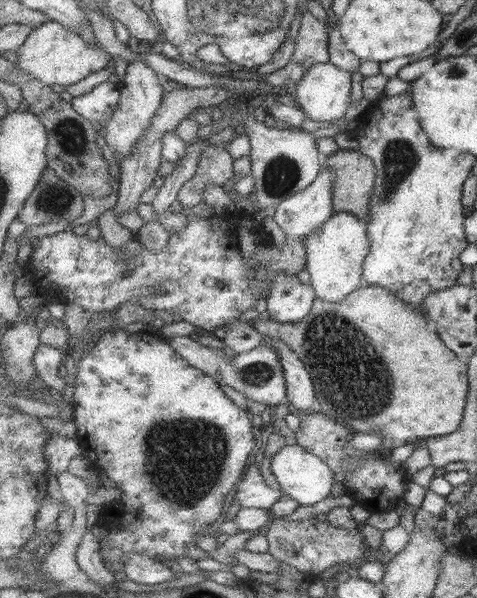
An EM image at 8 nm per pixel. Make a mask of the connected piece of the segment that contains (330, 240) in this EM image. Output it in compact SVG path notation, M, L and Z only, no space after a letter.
M349 211L335 212L324 224L305 235L307 271L317 298L340 303L365 285L364 262L371 250L368 223Z

